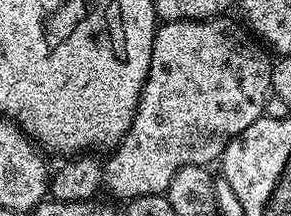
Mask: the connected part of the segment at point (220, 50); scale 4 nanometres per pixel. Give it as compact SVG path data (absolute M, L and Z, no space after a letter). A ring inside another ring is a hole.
M229 16L203 19L201 21L173 21L162 23L155 31L153 52L150 54L149 72L146 74L146 82L142 86L142 94L139 97L135 115L131 126L125 132L125 136L119 141L119 145L110 151L108 162L102 163L103 184L102 189L112 194L110 197L130 200L145 195L166 193L173 176L183 167L209 166L212 161L218 161L225 147L239 134L255 123L263 114L264 104L270 95L272 76L272 57L270 53L246 30L246 27L230 19Z

